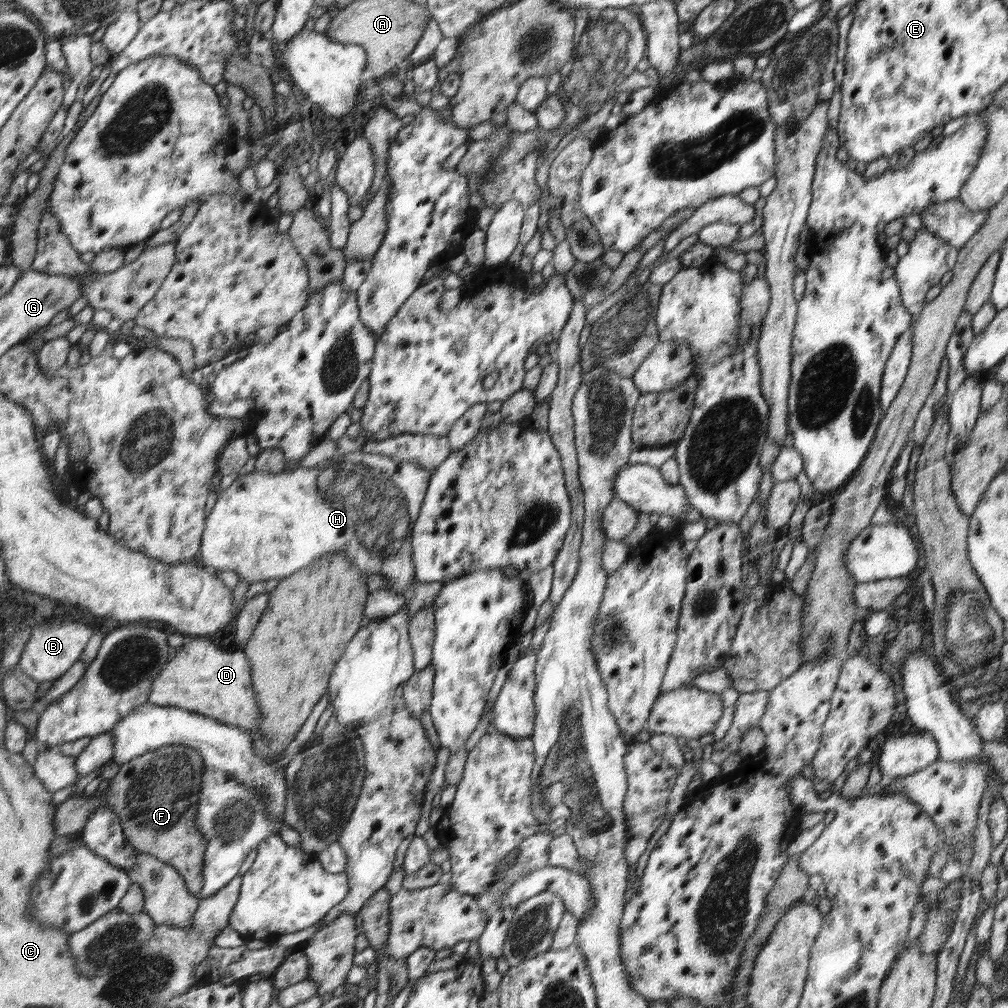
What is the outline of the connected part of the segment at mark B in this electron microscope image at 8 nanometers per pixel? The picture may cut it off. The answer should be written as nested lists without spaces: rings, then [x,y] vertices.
[[[58,617],[53,623],[43,621],[35,626],[18,666],[22,667],[28,676],[40,682],[56,681],[80,661],[80,656],[84,654],[84,650],[86,650],[88,642],[92,640],[94,634],[96,634],[96,630],[90,624],[69,618],[60,619]]]

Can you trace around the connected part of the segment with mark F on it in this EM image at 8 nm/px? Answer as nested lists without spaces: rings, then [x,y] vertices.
[[[168,744],[131,760],[121,765],[119,773],[113,778],[111,789],[104,797],[91,797],[85,794],[72,796],[67,801],[60,804],[58,816],[56,816],[56,832],[58,836],[67,836],[66,842],[73,842],[81,837],[92,818],[92,813],[96,812],[102,806],[110,805],[114,812],[118,813],[125,829],[128,839],[138,851],[156,856],[164,862],[175,866],[184,876],[188,884],[188,889],[199,899],[202,896],[202,889],[206,883],[205,864],[210,841],[204,837],[204,832],[198,827],[198,812],[200,812],[201,790],[203,785],[203,776],[208,766],[205,765],[205,757],[197,749],[186,744]]]

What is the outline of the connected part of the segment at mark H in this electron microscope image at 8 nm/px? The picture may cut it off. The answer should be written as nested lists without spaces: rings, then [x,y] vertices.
[[[362,451],[332,457],[312,469],[299,467],[276,474],[248,472],[219,493],[203,536],[203,564],[213,572],[237,572],[240,582],[251,584],[272,578],[283,579],[324,555],[346,553],[354,564],[358,564],[359,571],[362,568],[362,572],[366,572],[366,576],[382,574],[389,582],[388,589],[407,595],[407,588],[416,582],[410,529],[420,514],[432,475],[409,461]]]

